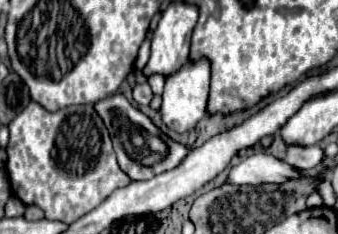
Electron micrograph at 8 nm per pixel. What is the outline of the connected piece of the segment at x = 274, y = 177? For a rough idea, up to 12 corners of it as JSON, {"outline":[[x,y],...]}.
{"outline":[[254,153],[230,169],[228,183],[262,185],[302,179],[284,159]]}

